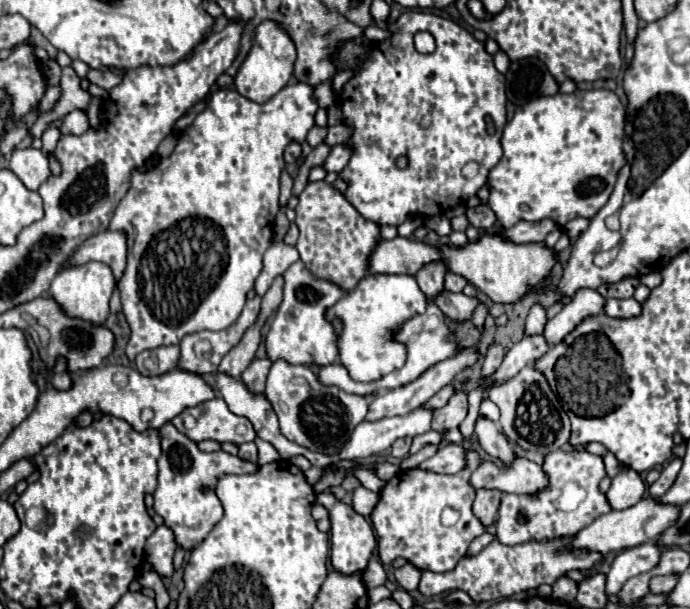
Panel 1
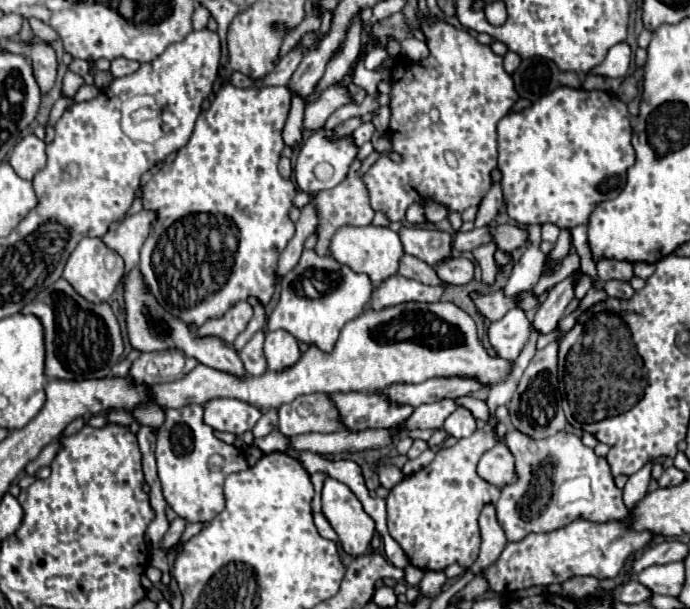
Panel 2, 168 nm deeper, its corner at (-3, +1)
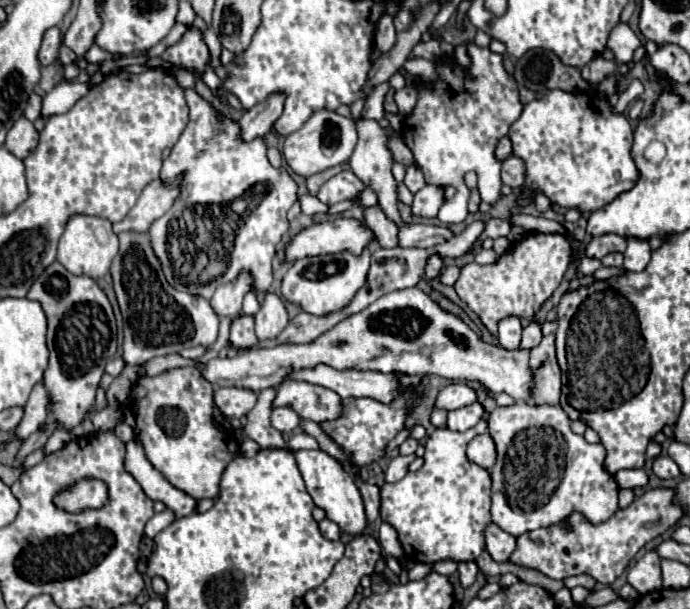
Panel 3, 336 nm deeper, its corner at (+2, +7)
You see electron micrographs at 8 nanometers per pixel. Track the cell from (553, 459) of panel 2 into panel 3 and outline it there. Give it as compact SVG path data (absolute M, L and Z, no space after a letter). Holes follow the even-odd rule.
M516 403L510 407L496 407L488 415L488 431L496 443L498 459L492 467L492 521L506 533L518 537L526 531L548 527L572 511L580 511L592 523L610 519L618 509L618 485L614 475L604 467L606 451L600 443L590 445L584 437L572 433L570 419L560 405L534 407L528 403Z

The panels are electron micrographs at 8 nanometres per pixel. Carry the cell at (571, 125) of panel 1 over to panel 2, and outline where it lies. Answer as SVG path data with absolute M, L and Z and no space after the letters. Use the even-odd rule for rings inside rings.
M559 87L553 93L541 97L531 107L503 117L497 131L499 169L503 173L501 185L507 201L507 213L521 225L543 225L547 221L561 229L587 225L591 211L599 203L615 199L615 195L623 191L627 167L635 163L635 151L631 147L631 115L627 105L615 95L603 91Z

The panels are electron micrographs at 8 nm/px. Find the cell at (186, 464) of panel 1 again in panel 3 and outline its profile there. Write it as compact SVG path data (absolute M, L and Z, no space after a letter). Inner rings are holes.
M176 367L158 377L142 377L122 405L124 421L144 445L146 457L154 469L196 501L218 497L222 471L240 455L236 437L218 429L212 411L212 385L202 379L198 367Z

